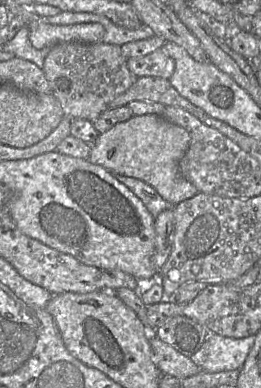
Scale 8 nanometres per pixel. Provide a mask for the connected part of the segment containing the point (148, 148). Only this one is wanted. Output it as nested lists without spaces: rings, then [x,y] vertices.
[[[133,115],[102,133],[91,146],[88,160],[115,175],[134,177],[151,185],[172,206],[192,198],[197,188],[180,172],[179,163],[190,143],[190,134],[160,115]]]

